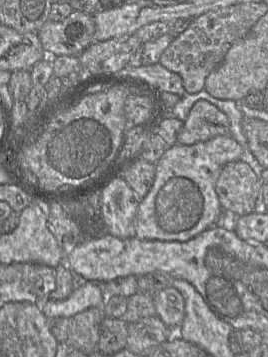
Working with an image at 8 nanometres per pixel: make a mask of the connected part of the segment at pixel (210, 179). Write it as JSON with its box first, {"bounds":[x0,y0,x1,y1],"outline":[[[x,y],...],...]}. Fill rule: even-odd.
{"bounds":[136,135,246,242],"outline":[[[231,135],[216,136],[192,145],[175,144],[168,147],[155,164],[154,183],[148,194],[140,200],[136,215],[136,234],[140,240],[186,242],[215,226],[223,209],[215,190],[222,168],[229,162],[246,162],[246,150]]]}

